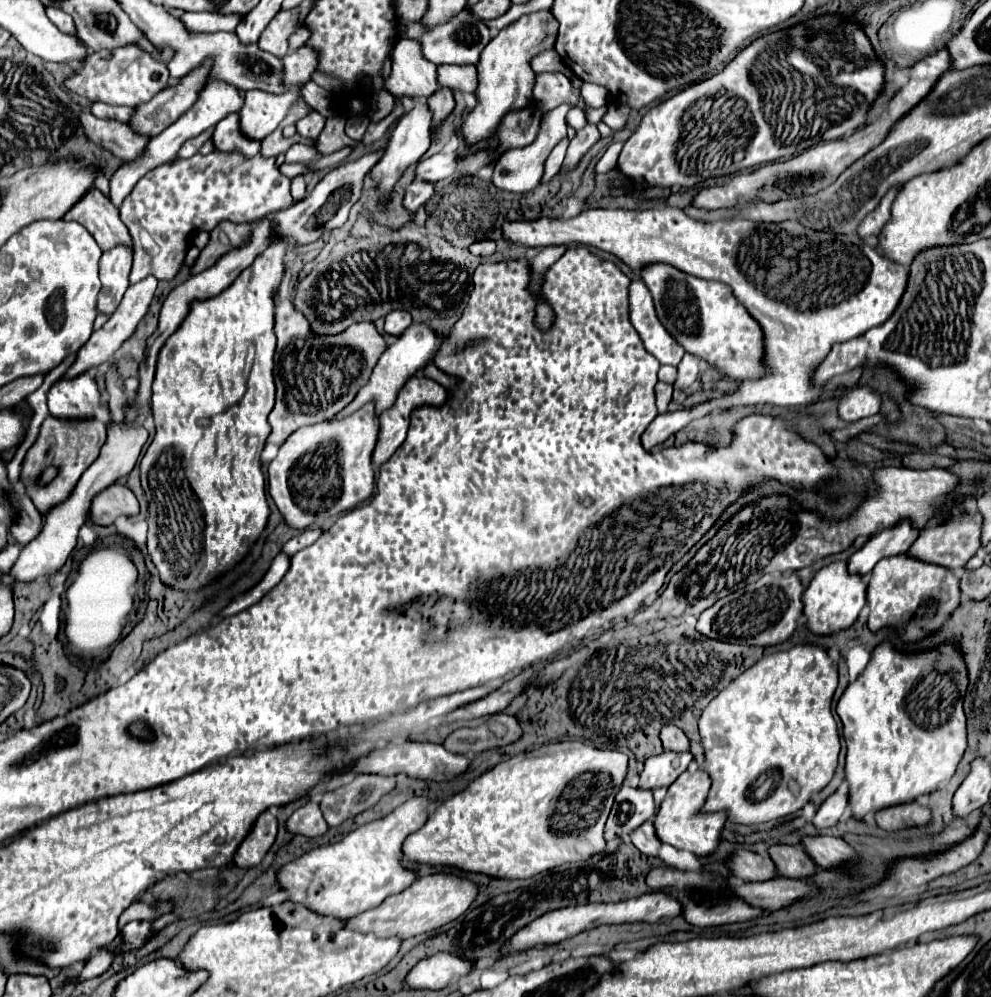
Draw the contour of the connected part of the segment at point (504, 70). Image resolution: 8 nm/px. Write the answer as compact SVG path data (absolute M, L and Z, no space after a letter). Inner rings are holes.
M537 11L519 17L515 23L501 29L499 35L489 41L477 63L477 107L469 111L461 127L463 137L469 145L489 139L497 131L497 125L505 113L533 105L531 89L535 83L535 73L531 69L531 59L542 51L553 49L556 39L557 21L553 19L553 15L549 11Z

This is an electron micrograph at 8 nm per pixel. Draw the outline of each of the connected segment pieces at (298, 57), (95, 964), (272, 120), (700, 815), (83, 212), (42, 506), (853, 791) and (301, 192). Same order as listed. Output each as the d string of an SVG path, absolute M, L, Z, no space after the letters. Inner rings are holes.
M301 47L295 53L285 55L283 59L285 83L289 83L289 87L299 91L311 79L315 67L317 67L317 53L311 51L309 47Z
M99 949L97 955L93 955L93 957L87 959L87 963L85 963L83 971L79 973L77 981L85 981L85 979L91 979L91 977L97 977L97 975L105 973L109 969L113 957L115 957L115 953L111 953L107 949Z
M257 89L247 91L241 109L241 131L251 139L265 139L277 129L295 99L295 91L287 91L285 95L269 95L269 91Z
M697 769L695 773L685 771L675 779L675 783L669 787L667 797L663 799L663 803L655 815L655 821L653 821L657 837L663 843L669 843L677 849L689 851L697 857L711 855L717 849L721 829L727 821L727 815L725 815L725 811L715 811L715 813L701 811L701 807L705 805L709 787L711 787L711 777L705 769Z
M91 187L63 217L81 223L105 251L119 243L131 245L129 231L119 219L119 209L97 187Z
M49 415L43 425L41 425L41 433L35 441L35 449L29 449L29 453L25 455L23 461L23 473L21 473L21 481L25 483L25 491L27 495L33 499L33 503L37 505L37 509L41 513L47 513L53 505L61 503L71 489L77 485L79 477L85 473L85 469L97 459L97 455L101 453L101 447L105 445L107 439L107 425L99 419L71 419L71 423L63 423L63 419L57 419L53 415ZM47 465L55 465L59 467L59 475L53 483L49 483L47 487L37 487L37 479L41 475L41 471Z
M889 641L879 643L873 653L871 653L871 661L865 667L865 671L853 681L849 683L849 687L845 689L845 693L841 695L839 703L837 703L837 715L843 721L843 735L845 735L845 743L847 743L847 763L845 763L845 779L849 783L849 803L853 809L855 817L865 817L869 811L877 811L889 805L897 805L897 803L907 803L917 799L923 793L931 793L937 789L937 785L945 783L951 779L951 775L957 769L957 763L961 761L965 749L967 749L967 727L965 727L965 713L963 713L963 699L965 699L965 691L969 685L969 671L965 667L965 655L961 655L961 649L955 647L955 641L945 641L943 645L935 647L935 649L927 649L927 651L919 651L919 653L905 653L895 649Z
M297 175L297 179L291 181L291 195L293 199L303 199L307 195L307 183L305 183L305 177L303 175Z

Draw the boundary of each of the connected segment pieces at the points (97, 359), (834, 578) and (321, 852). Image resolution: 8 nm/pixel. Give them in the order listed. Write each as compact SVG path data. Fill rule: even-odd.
M147 277L145 281L139 281L139 283L131 285L131 287L125 291L125 295L123 295L123 299L121 299L117 311L111 315L111 319L109 319L99 331L95 331L95 333L91 335L91 339L85 343L85 347L81 347L81 351L77 353L75 363L69 367L69 371L65 373L65 377L77 377L77 375L81 375L83 371L87 371L89 367L101 367L101 365L105 365L105 363L111 361L113 353L115 353L115 351L121 347L121 343L135 331L135 327L137 327L137 323L141 321L141 317L145 317L145 313L147 313L147 309L149 309L149 303L151 303L151 299L153 299L153 295L155 295L157 283L159 283L157 279Z
M833 561L817 571L813 581L809 583L807 591L803 593L803 605L805 605L805 619L807 627L817 635L829 635L839 629L851 627L867 599L867 581L863 581L861 575L853 575L847 571L847 561Z
M415 795L389 815L357 827L343 841L301 855L279 869L277 877L281 889L289 891L291 901L307 903L313 911L335 915L339 919L349 919L381 905L389 895L401 893L417 879L413 863L405 859L403 841L425 825L425 819L431 815L431 807L439 803L439 799Z

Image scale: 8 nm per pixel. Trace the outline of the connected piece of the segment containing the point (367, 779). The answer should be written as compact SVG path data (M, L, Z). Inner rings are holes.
M357 775L351 783L325 791L321 799L321 811L327 825L337 827L345 819L351 819L365 809L373 807L383 795L393 791L397 783L395 775Z

